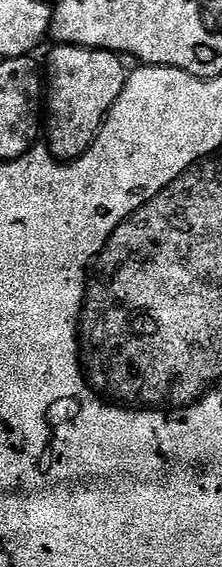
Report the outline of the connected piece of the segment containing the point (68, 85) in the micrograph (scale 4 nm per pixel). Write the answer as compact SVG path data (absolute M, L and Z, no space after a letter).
M61 44L53 49L48 56L48 72L46 68L46 147L57 160L67 162L76 160L92 145L109 110L118 102L118 94L122 94L128 72L124 68L125 61L114 52L79 48L73 44Z

